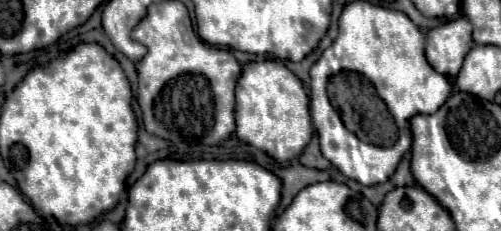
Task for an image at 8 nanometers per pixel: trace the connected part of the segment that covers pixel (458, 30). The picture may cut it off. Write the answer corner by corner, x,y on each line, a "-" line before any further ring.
459,17
445,25
439,25
427,33
427,61
435,71
447,77
455,77
463,65
467,51
473,47
471,23
467,17

